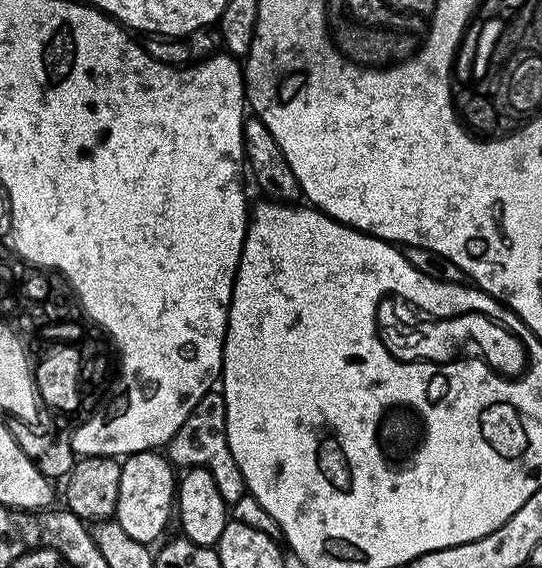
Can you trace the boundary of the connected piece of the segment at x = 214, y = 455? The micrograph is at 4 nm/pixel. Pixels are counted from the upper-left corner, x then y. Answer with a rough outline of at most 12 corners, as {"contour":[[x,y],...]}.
{"contour":[[210,392],[166,447],[173,467],[201,466],[222,500],[246,492],[230,452],[223,393]]}

